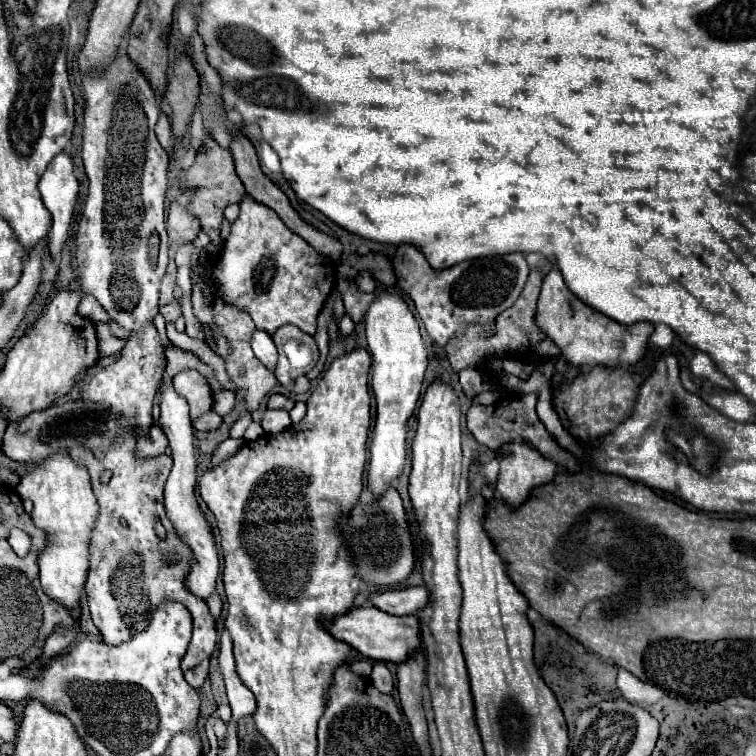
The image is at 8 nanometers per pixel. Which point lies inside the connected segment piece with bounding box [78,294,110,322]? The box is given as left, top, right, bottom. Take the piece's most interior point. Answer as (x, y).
(89, 307)

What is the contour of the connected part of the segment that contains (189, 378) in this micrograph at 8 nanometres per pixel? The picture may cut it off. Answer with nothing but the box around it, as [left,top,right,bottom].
[174,370,212,420]

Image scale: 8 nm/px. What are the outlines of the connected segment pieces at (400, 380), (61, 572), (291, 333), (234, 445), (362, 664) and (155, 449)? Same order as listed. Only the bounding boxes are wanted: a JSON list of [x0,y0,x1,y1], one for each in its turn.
[[366,294,428,498],[16,452,98,608],[272,326,319,390],[210,440,244,468],[352,658,372,678],[136,426,168,458]]

